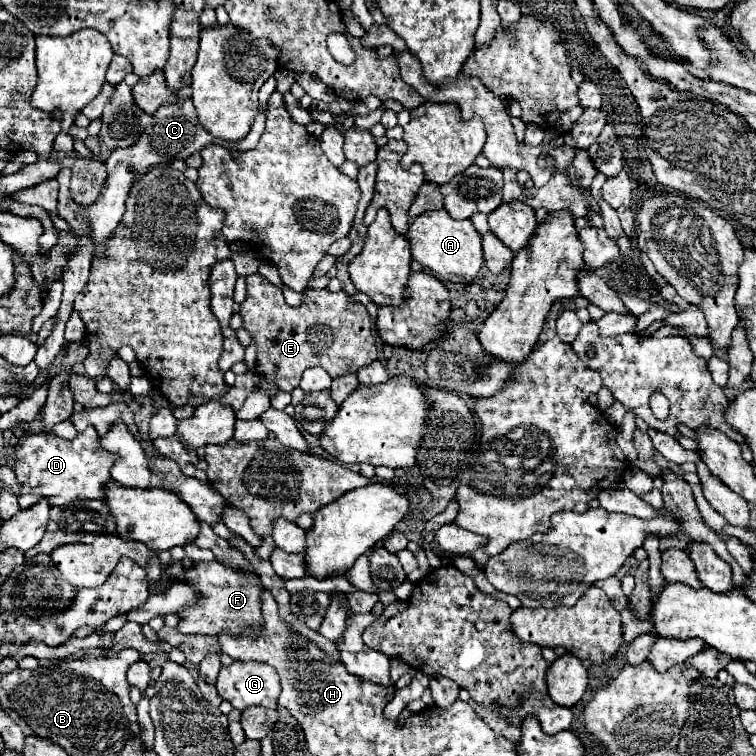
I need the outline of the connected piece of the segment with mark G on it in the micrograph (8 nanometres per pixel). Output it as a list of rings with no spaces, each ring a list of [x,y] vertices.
[[[234,661],[232,665],[220,669],[216,689],[218,695],[230,701],[238,711],[244,711],[252,705],[276,709],[280,677],[276,675],[274,667],[268,667],[266,663]]]

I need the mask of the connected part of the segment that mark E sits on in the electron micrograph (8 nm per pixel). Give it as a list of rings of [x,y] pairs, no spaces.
[[[260,273],[248,275],[246,285],[248,285],[248,295],[246,295],[244,303],[240,305],[240,315],[244,319],[244,327],[250,331],[252,339],[258,347],[258,367],[260,367],[260,371],[264,371],[264,375],[266,373],[272,375],[272,379],[276,379],[276,383],[282,391],[296,389],[302,373],[310,367],[322,367],[334,379],[334,377],[340,377],[344,373],[352,373],[352,371],[356,371],[364,365],[372,363],[374,359],[378,359],[378,347],[376,347],[376,339],[374,339],[374,333],[372,333],[370,315],[368,315],[366,307],[362,303],[354,303],[348,293],[344,293],[344,291],[332,293],[328,289],[310,289],[308,287],[304,291],[302,305],[300,307],[290,307],[284,301],[282,289],[272,285]]]

